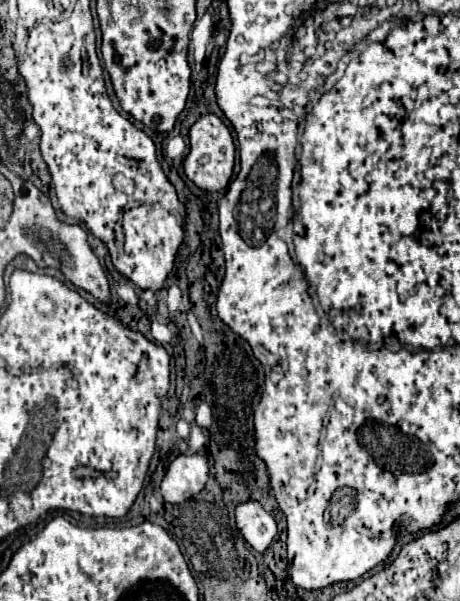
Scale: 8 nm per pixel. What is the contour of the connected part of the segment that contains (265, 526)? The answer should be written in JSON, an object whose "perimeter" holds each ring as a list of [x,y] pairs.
{"perimeter":[[[254,500],[238,504],[235,510],[237,527],[246,542],[260,554],[268,550],[278,528],[276,520]]]}

